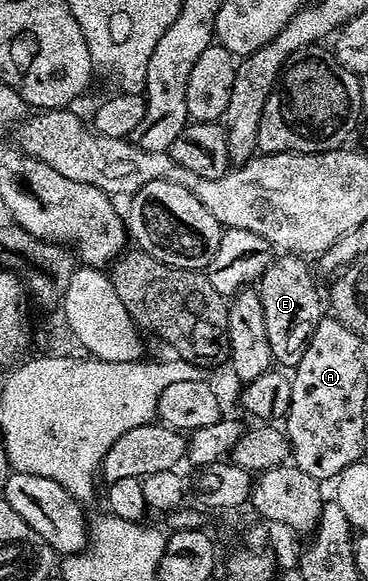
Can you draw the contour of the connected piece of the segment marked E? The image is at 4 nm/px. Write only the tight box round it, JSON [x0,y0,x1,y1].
[258,252,322,367]

